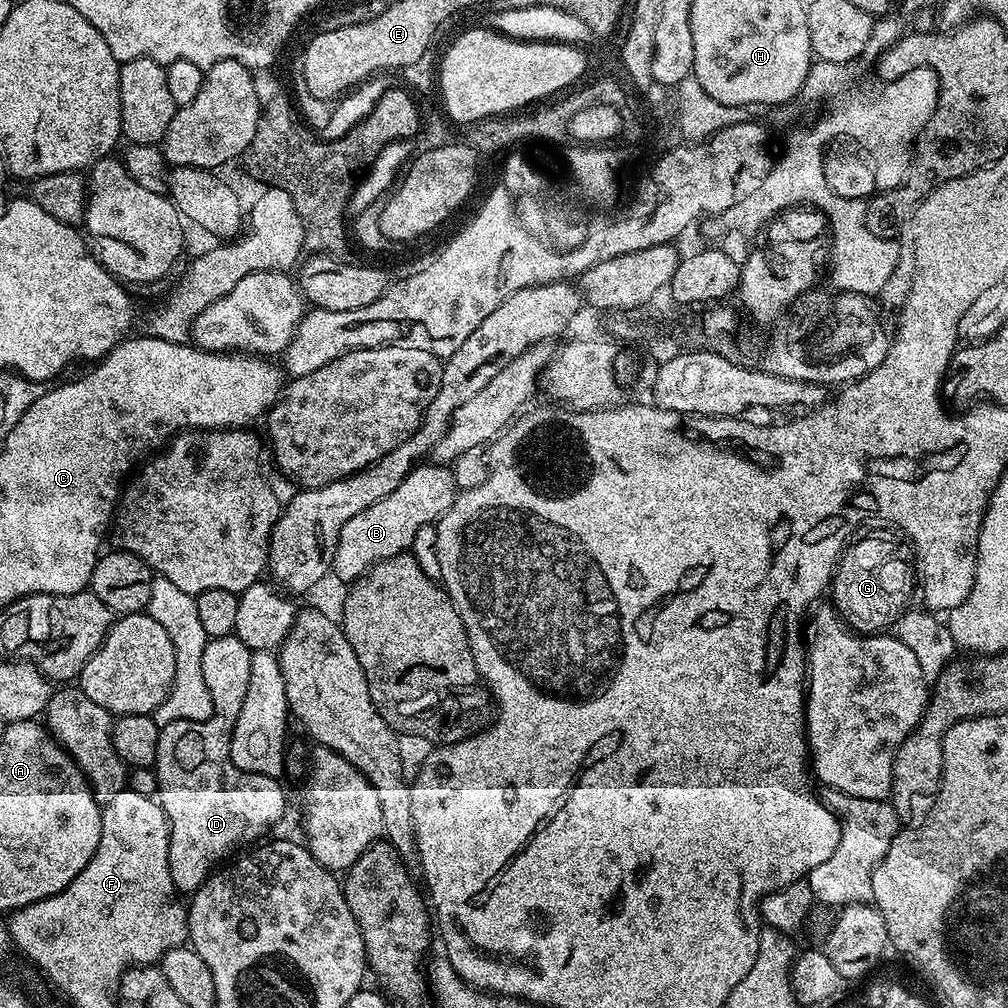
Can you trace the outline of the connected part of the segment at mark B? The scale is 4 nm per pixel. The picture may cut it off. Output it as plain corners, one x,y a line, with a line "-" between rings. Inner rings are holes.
428,463
417,464
394,494
386,494
386,498
374,502
374,506
366,506
362,514
354,514
354,518
342,526
342,534
338,534
338,546
334,550
332,574
351,582
379,560
407,553
416,541
418,530
427,524
435,525
446,510
450,510
458,495
456,473
443,463

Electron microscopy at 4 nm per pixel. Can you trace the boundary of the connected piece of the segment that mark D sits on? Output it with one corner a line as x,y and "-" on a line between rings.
235,634
211,637
202,654
202,676
206,681
206,688
210,690
212,716
200,721
178,719
160,727
152,769
156,775
156,799
171,826
168,855
171,880
176,890
182,894
196,892
219,864
226,860
226,856
231,857
234,854
232,852
243,843
259,841
262,838
260,836
270,831
286,812
286,794
277,777
243,771
234,766
233,759
230,758
234,726
237,725
239,711
242,710
243,699
246,698
250,684
252,654
253,651

